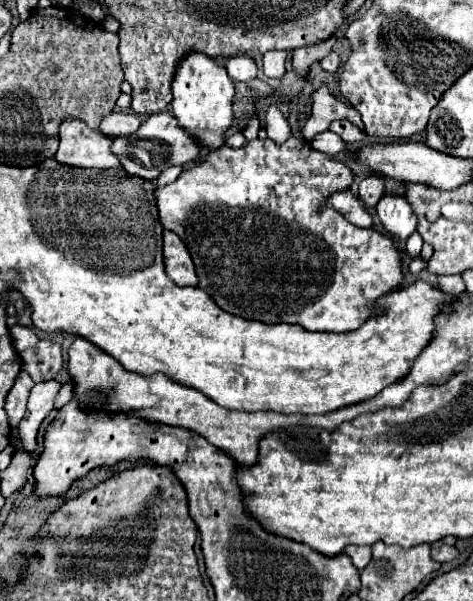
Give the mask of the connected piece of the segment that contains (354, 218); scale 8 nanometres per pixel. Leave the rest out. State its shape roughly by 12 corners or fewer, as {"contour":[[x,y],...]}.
{"contour":[[350,191],[328,201],[356,227],[372,227],[372,215]]}

